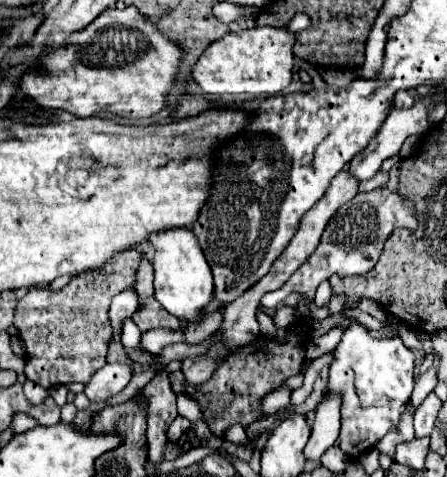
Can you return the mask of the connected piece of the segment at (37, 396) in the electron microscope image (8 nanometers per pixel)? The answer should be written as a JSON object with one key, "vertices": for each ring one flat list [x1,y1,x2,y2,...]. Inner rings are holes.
{"vertices":[[30,380,24,382,24,394,26,394,26,398,28,398,32,404,42,404,44,398,48,396,48,392,46,392,44,388,40,388,38,384,32,384]]}

